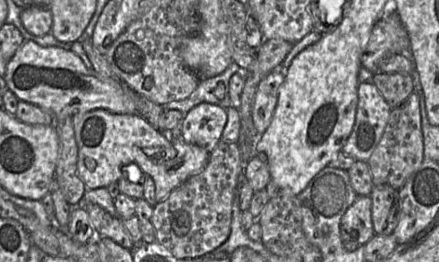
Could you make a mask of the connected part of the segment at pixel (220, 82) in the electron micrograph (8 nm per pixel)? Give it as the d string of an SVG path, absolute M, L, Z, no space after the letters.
M232 62L223 73L213 78L200 80L195 91L187 99L167 103L163 105L163 109L178 110L185 115L203 102L228 109L231 107L229 81L235 73L240 72L240 69L236 63Z

